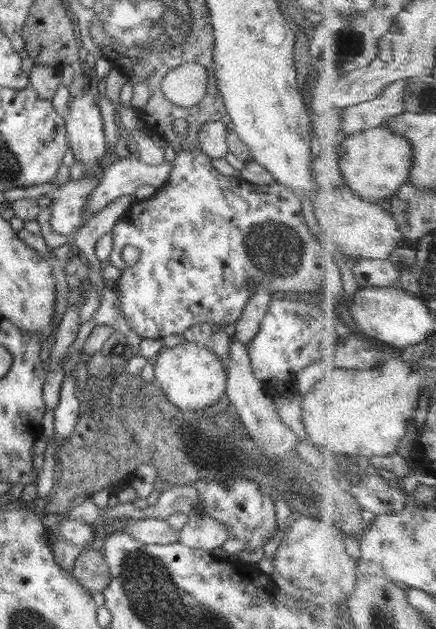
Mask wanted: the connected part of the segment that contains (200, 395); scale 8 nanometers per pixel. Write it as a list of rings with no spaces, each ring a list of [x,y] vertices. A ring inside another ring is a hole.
[[[187,338],[185,343],[175,347],[165,347],[152,360],[153,383],[165,392],[169,401],[181,409],[205,409],[226,395],[226,369],[223,360],[209,350]]]

